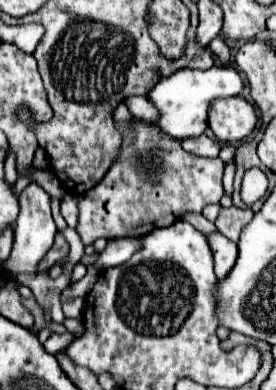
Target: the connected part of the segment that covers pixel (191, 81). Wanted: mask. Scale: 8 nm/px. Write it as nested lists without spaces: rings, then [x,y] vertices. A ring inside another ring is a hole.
[[[212,66],[208,70],[184,68],[168,78],[162,78],[146,98],[158,108],[158,118],[152,122],[160,134],[170,136],[178,142],[186,138],[198,138],[208,128],[208,108],[214,98],[236,96],[242,92],[242,76],[232,66]]]

